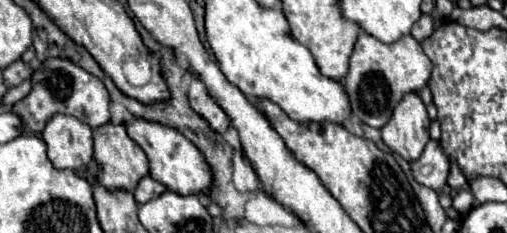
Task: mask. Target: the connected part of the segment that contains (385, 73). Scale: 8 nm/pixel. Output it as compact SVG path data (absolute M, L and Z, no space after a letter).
M361 30L345 76L345 90L351 98L353 116L373 128L381 128L389 120L391 110L401 100L401 96L405 92L419 92L427 84L429 76L429 58L413 36L403 36L393 44L381 44L377 38Z

